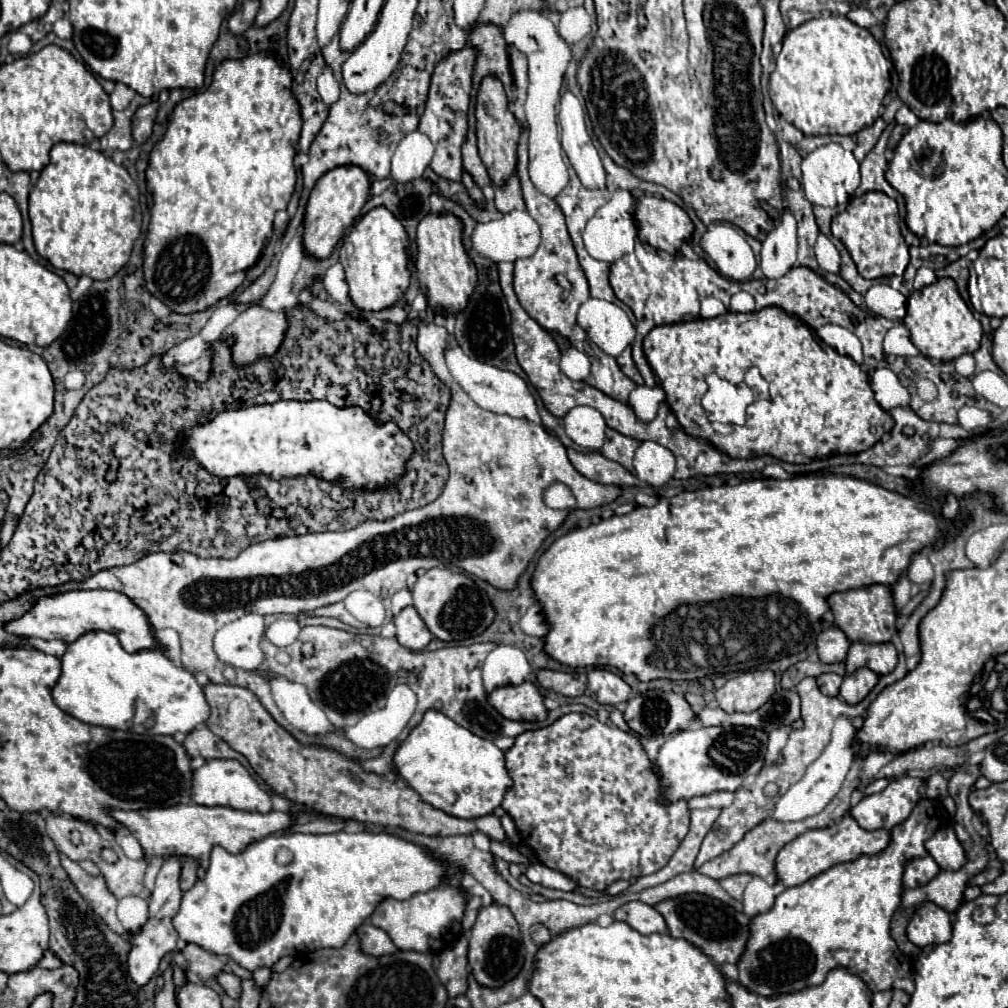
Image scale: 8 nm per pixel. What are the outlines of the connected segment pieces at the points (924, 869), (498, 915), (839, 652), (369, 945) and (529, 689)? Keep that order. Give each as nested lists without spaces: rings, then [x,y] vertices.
[[[927,855],[923,859],[913,859],[905,867],[903,885],[907,889],[921,887],[921,883],[929,883],[929,879],[933,879],[933,875],[937,875],[939,871],[941,871],[941,867],[935,863],[935,859],[931,855]]]
[[[489,905],[479,909],[477,921],[471,927],[471,939],[469,939],[469,965],[471,973],[477,983],[489,989],[497,989],[511,979],[515,979],[523,967],[523,955],[521,955],[521,933],[519,923],[515,921],[513,913],[503,905]]]
[[[829,627],[817,635],[817,655],[823,663],[841,663],[847,655],[849,639],[839,627]]]
[[[365,923],[357,929],[357,935],[361,939],[361,951],[365,951],[367,955],[381,957],[381,955],[391,955],[397,951],[391,937],[385,931],[381,931],[379,927]]]
[[[525,681],[521,685],[507,685],[491,691],[487,701],[505,717],[513,721],[543,721],[547,709],[543,705],[543,695],[539,689]]]

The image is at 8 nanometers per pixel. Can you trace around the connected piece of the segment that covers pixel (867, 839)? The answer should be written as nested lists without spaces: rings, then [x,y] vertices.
[[[845,815],[845,819],[841,823],[833,823],[825,829],[805,831],[793,843],[787,843],[777,855],[777,863],[775,863],[777,877],[785,887],[801,885],[839,863],[849,863],[853,859],[859,859],[861,855],[877,855],[887,845],[889,845],[889,831],[885,831],[885,829],[865,831],[857,825],[857,821],[851,815]]]

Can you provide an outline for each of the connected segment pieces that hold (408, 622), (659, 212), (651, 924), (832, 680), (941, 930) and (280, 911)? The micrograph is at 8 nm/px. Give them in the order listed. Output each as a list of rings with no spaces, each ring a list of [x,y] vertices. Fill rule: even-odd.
[[[405,607],[399,615],[393,617],[393,623],[397,627],[397,641],[413,651],[421,651],[431,641],[431,631],[415,611],[415,607]]]
[[[641,197],[635,211],[639,239],[657,251],[677,253],[691,239],[695,225],[689,215],[675,203],[659,197]]]
[[[631,901],[625,903],[623,907],[619,907],[615,911],[615,921],[625,921],[627,925],[631,925],[635,931],[639,931],[641,935],[651,935],[651,933],[667,933],[667,923],[661,917],[661,913],[641,901]]]
[[[823,673],[823,675],[817,677],[819,689],[821,689],[825,695],[833,695],[833,697],[839,693],[841,681],[843,681],[843,677],[837,675],[837,673]]]
[[[925,903],[915,911],[907,925],[907,937],[917,947],[947,943],[951,939],[951,919],[949,913],[935,903]]]
[[[335,831],[329,835],[305,835],[305,833],[291,833],[291,835],[269,835],[269,839],[261,839],[261,843],[249,843],[249,847],[245,847],[245,851],[241,851],[241,855],[233,855],[227,853],[223,847],[213,847],[211,851],[211,859],[209,859],[209,869],[205,873],[203,879],[197,879],[195,885],[183,893],[183,901],[181,901],[181,909],[177,911],[177,915],[173,917],[173,927],[179,935],[181,941],[185,943],[195,943],[201,949],[213,953],[213,955],[225,955],[229,959],[233,959],[235,963],[239,963],[241,967],[255,971],[259,967],[271,967],[275,965],[281,957],[285,955],[293,955],[293,953],[307,953],[307,951],[317,951],[323,947],[343,947],[345,941],[355,933],[355,929],[375,911],[375,907],[381,903],[381,899],[385,897],[393,897],[393,899],[409,899],[413,893],[419,891],[429,891],[433,887],[437,887],[437,883],[441,883],[441,879],[445,879],[447,883],[453,883],[455,887],[459,885],[459,877],[449,873],[439,861],[435,861],[425,847],[409,843],[405,839],[387,835],[387,833],[369,833],[369,831],[355,831],[355,833],[347,833],[347,831]],[[281,849],[287,849],[291,853],[289,863],[279,863],[277,855]]]

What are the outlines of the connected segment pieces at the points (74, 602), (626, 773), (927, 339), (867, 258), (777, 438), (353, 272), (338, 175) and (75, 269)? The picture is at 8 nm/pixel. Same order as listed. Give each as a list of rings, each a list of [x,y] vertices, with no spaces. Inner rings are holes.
[[[67,591],[67,593],[53,593],[39,597],[29,611],[21,617],[11,619],[5,623],[5,631],[19,635],[19,637],[39,637],[39,639],[61,639],[61,641],[75,641],[83,633],[91,629],[103,629],[115,633],[123,643],[123,649],[133,653],[139,649],[157,649],[153,639],[153,629],[145,617],[145,613],[123,593],[119,591]]]
[[[569,713],[547,727],[521,733],[505,753],[505,761],[513,787],[505,793],[501,807],[515,821],[521,841],[543,865],[571,877],[583,887],[603,891],[617,879],[629,881],[659,871],[689,831],[685,799],[667,805],[659,803],[661,787],[657,787],[657,771],[653,771],[653,763],[639,739],[587,713]]]
[[[949,277],[937,279],[933,285],[917,289],[909,295],[903,325],[909,329],[911,341],[921,351],[921,355],[939,361],[953,361],[959,355],[977,351],[983,335],[981,323],[975,319],[967,303],[961,299],[955,281]]]
[[[869,191],[861,197],[851,199],[847,209],[839,213],[831,223],[833,237],[837,237],[849,251],[857,265],[857,271],[865,279],[877,279],[885,275],[903,275],[909,263],[909,249],[899,231],[899,213],[895,199]]]
[[[765,307],[753,313],[727,311],[725,315],[715,319],[699,317],[685,323],[659,325],[651,329],[649,335],[643,339],[643,351],[653,373],[659,377],[661,387],[667,395],[667,403],[677,415],[677,421],[683,431],[709,441],[723,453],[737,459],[771,455],[779,461],[809,463],[813,459],[837,453],[861,453],[873,447],[883,437],[883,433],[889,433],[895,425],[893,417],[875,401],[867,373],[851,357],[839,355],[823,341],[819,343],[801,319],[791,317],[779,307]],[[749,367],[759,367],[761,377],[767,381],[767,387],[757,389],[759,399],[746,409],[747,423],[743,427],[711,423],[707,419],[705,409],[701,407],[701,399],[707,393],[705,377],[709,373],[717,373],[729,383],[739,383]]]
[[[385,207],[365,213],[343,239],[339,263],[345,269],[349,297],[361,311],[381,311],[397,305],[409,287],[411,273],[407,269],[407,231]]]
[[[353,165],[337,167],[329,173],[325,173],[313,187],[307,207],[305,207],[305,219],[303,219],[303,249],[305,249],[305,253],[315,259],[327,259],[331,255],[333,247],[343,237],[345,229],[361,213],[361,207],[369,199],[369,191],[371,191],[371,179],[359,167],[353,167]]]
[[[55,143],[49,155],[49,165],[41,171],[37,185],[29,193],[35,249],[53,267],[65,269],[77,277],[87,275],[91,279],[111,279],[127,263],[133,243],[141,233],[139,189],[123,165],[113,163],[111,157],[89,145]]]

